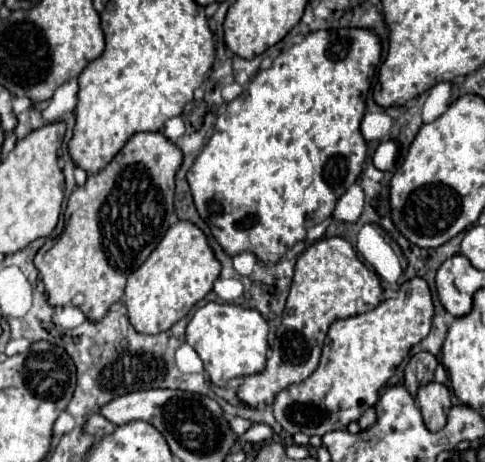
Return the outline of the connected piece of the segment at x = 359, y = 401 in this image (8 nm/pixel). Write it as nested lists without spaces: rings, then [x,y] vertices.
[[[412,278],[402,282],[396,298],[388,298],[360,316],[334,322],[316,372],[276,396],[276,420],[290,434],[304,432],[308,436],[324,436],[338,428],[344,430],[350,422],[356,422],[366,408],[378,402],[378,392],[396,372],[396,366],[408,356],[414,344],[428,336],[432,316],[434,304],[428,282],[424,278]]]

